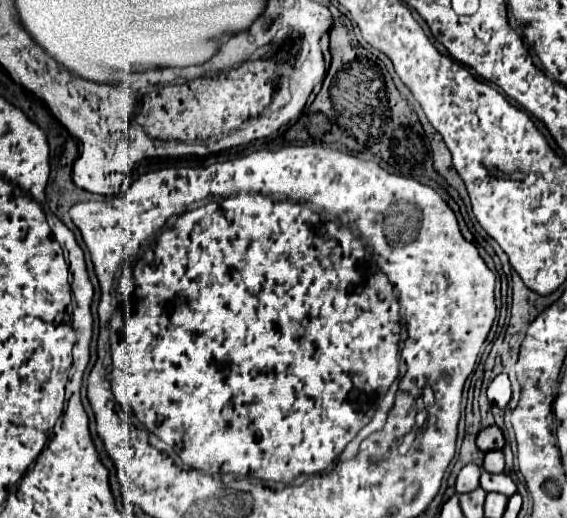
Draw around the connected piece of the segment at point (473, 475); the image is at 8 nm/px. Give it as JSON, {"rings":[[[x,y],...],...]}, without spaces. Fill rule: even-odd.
{"rings":[[[476,464],[464,466],[456,478],[456,492],[458,494],[472,492],[478,486],[480,486],[480,468]]]}

